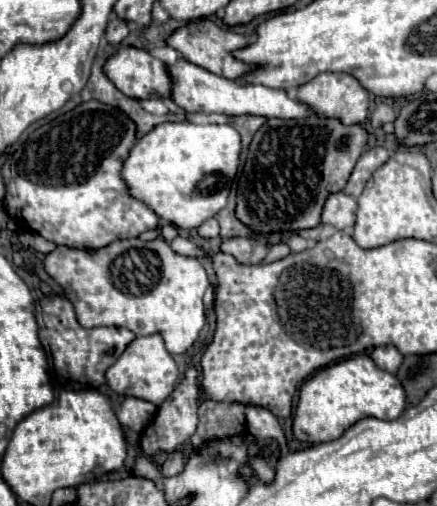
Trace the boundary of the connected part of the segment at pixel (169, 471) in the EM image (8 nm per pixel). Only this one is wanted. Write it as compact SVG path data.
M178 451L170 453L168 461L160 467L162 477L174 477L176 473L180 473L180 469L184 469L184 461L186 461L186 457L182 453L178 453Z

